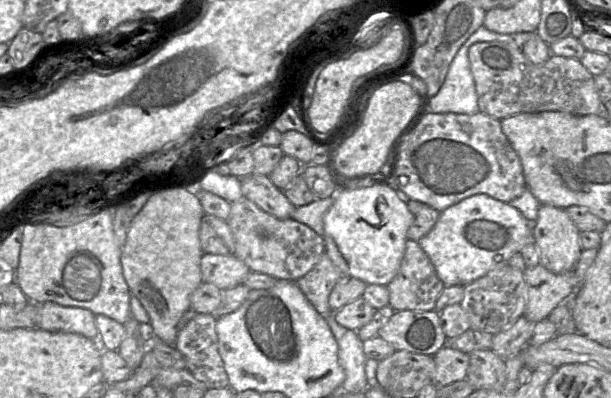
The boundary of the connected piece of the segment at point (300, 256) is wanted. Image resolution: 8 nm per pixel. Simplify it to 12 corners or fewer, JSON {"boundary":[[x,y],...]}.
{"boundary":[[244,196],[225,221],[252,272],[297,281],[323,237]]}

